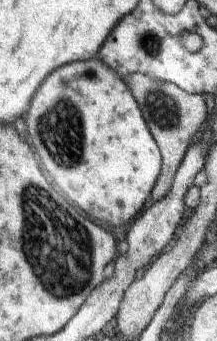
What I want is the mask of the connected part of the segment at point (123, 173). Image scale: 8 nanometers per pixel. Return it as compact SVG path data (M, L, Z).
M96 57L55 68L33 94L22 119L26 137L34 146L42 168L68 202L78 206L90 218L112 226L122 226L142 211L159 173L160 153L131 92L112 69Z

